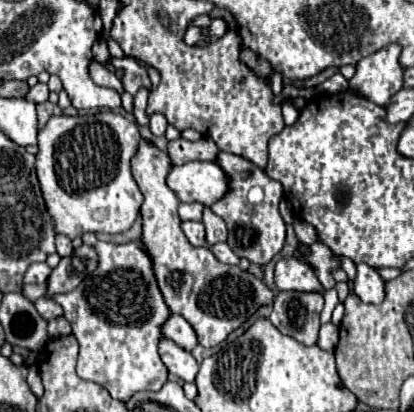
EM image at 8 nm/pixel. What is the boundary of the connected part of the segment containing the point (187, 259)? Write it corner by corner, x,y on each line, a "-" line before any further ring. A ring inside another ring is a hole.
146,140
140,142
140,148
132,162
132,174
138,182
138,188
144,196
142,204
142,246
152,256
154,274
162,296
166,298
168,308
174,314
180,314
194,328
198,342
206,348
218,346
232,330
236,330
246,318
250,318
262,304
272,302
274,292
250,272
240,270
238,266
228,266
218,262
218,258
206,246
192,246
180,228
178,218
178,196
168,188
166,176
172,170
172,162
166,152
156,146
146,146

